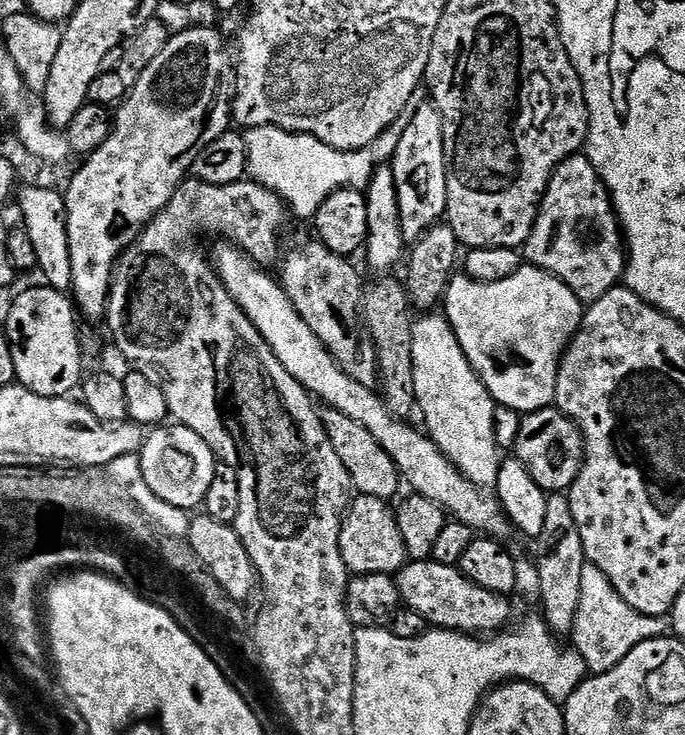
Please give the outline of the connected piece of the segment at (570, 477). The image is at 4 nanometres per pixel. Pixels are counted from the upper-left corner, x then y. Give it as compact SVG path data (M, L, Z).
M549 406L539 408L536 412L526 412L521 415L520 429L518 430L518 442L514 449L515 459L526 466L530 478L542 486L542 490L549 494L564 494L571 488L572 484L578 478L578 474L584 465L584 439L578 430L578 426L566 414L562 414L559 408Z

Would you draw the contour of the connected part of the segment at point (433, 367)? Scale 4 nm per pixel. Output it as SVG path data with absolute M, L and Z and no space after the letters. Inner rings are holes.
M424 314L412 325L414 330L414 390L418 412L424 415L423 427L433 442L450 458L450 462L470 482L474 482L480 488L491 489L498 478L501 457L498 455L496 439L494 438L494 414L497 403L486 390L486 386L480 380L480 376L472 369L454 330L450 326L447 316L443 314Z

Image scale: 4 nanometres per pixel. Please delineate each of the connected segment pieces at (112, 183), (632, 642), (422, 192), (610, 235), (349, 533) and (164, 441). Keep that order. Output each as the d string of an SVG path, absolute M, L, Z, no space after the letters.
M193 26L187 28L184 32L177 32L169 35L166 46L162 46L162 54L158 54L158 58L154 58L154 62L150 62L150 66L146 66L146 70L142 70L142 74L138 78L138 82L124 97L122 103L115 109L114 123L112 125L112 133L110 138L106 138L106 142L102 142L102 146L98 146L98 150L94 150L83 161L84 164L72 176L72 181L68 184L68 192L63 193L64 205L68 211L66 218L66 230L68 231L68 249L70 250L70 270L72 271L72 287L70 289L71 299L74 301L75 307L78 309L79 315L84 316L88 320L105 319L108 311L108 295L112 289L112 273L116 271L116 264L120 260L126 248L132 245L144 233L149 222L164 209L170 202L170 198L177 192L184 183L186 177L192 171L192 163L194 158L198 158L198 154L206 146L210 146L210 142L214 142L214 138L218 138L221 134L229 131L230 117L232 115L232 97L234 95L234 60L224 49L224 40L212 28L199 28Z
M585 563L582 570L581 597L578 600L578 612L570 633L573 647L583 656L589 671L596 675L613 669L642 641L653 640L665 635L668 624L657 616L642 615L622 600L622 596L610 585L610 580L593 564Z
M425 102L414 110L414 119L402 134L398 150L390 161L394 186L398 190L398 218L405 241L415 242L436 224L445 219L448 211L446 186L446 158L444 157L444 131L442 118L435 104Z
M587 155L566 158L554 170L522 256L531 267L546 270L566 282L585 305L593 304L623 281L626 241L608 187Z
M357 495L349 503L344 513L344 521L340 527L340 549L342 562L348 567L349 573L357 576L366 574L389 574L391 564L408 563L406 542L400 540L400 531L396 525L396 513L393 505L382 498Z
M175 422L167 426L153 427L145 435L138 455L142 462L142 478L146 478L146 486L150 486L150 490L154 490L154 494L158 494L162 502L170 502L170 506L185 510L196 510L203 505L218 461L210 446L206 446L206 442L198 438L194 430Z

